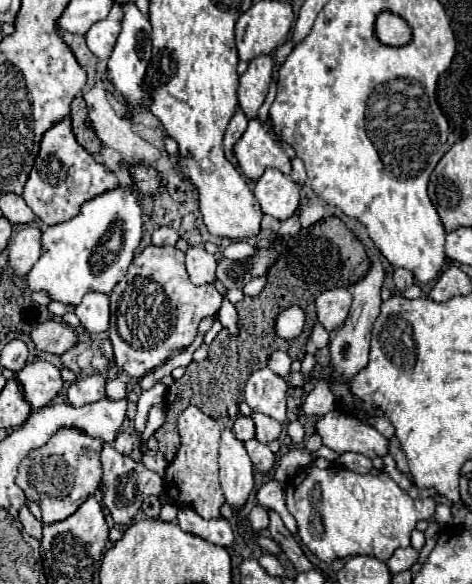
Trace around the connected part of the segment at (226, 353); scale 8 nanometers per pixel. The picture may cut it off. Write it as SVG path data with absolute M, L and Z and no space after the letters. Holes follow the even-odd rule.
M324 217L318 223L314 223L308 229L302 229L294 239L286 243L284 257L278 259L278 263L272 267L272 271L266 277L266 285L256 297L244 297L240 303L236 303L242 333L238 339L232 339L226 329L222 329L212 345L208 347L208 357L204 361L192 362L186 367L186 373L182 379L176 379L168 391L166 391L166 423L156 431L160 453L168 459L168 463L174 459L180 443L178 443L177 419L178 415L188 405L198 405L204 409L204 403L200 403L202 397L212 397L218 393L224 399L224 405L228 409L228 415L238 413L238 405L244 401L244 383L252 375L252 371L258 371L268 365L268 359L274 351L282 349L292 359L302 359L304 345L312 333L314 327L314 299L326 291L336 287L348 287L356 281L360 281L370 267L370 261L366 257L366 251L362 243L354 237L354 233L338 219L338 217ZM298 305L306 313L306 323L302 333L296 339L284 341L276 335L276 317L292 307ZM220 339L220 341L218 341Z

